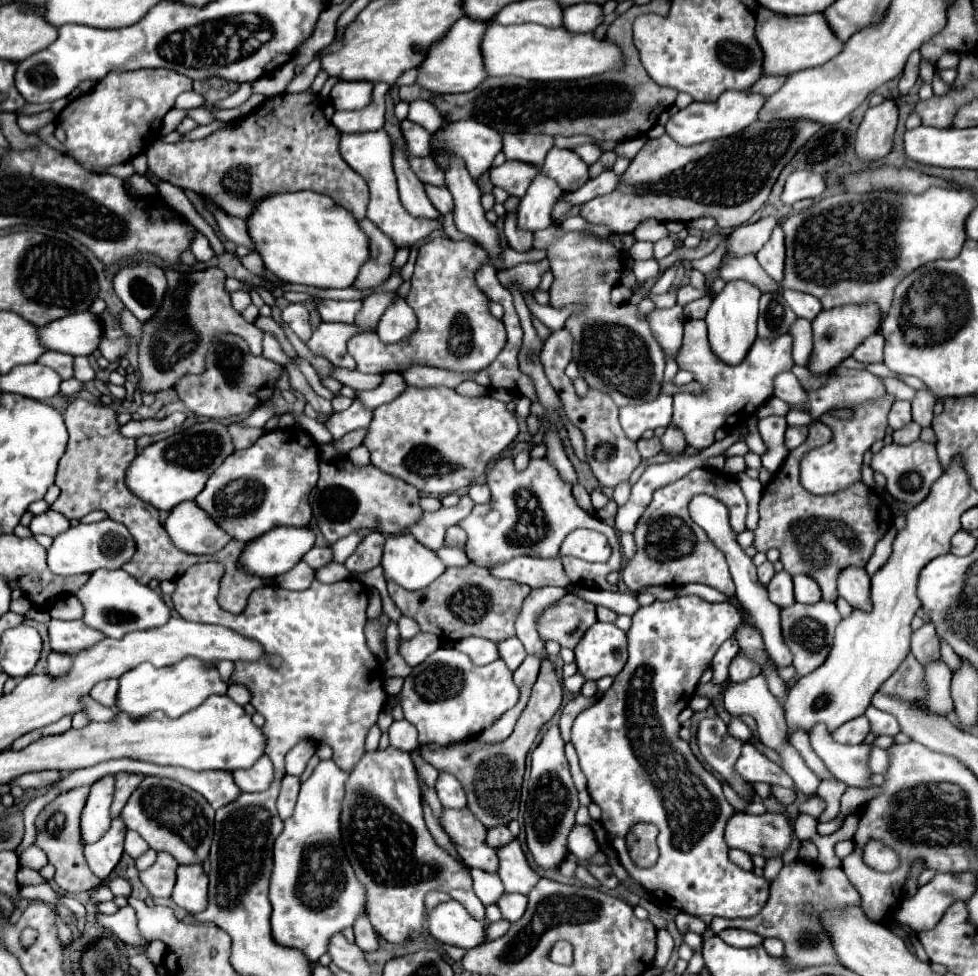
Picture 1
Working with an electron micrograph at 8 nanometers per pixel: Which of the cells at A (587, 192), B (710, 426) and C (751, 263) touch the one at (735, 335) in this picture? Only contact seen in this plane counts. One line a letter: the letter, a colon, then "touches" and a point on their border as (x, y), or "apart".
A: apart
B: touches (719, 357)
C: touches (749, 282)

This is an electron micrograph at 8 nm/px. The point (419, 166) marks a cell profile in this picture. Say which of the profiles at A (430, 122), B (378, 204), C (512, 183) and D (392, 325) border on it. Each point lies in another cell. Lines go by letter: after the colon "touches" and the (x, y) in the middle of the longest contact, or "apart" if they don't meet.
A: apart
B: apart
C: apart
D: apart

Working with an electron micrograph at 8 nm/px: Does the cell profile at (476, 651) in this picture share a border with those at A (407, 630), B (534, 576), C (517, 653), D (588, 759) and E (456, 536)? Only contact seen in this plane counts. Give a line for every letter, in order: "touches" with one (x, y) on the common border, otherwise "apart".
A: apart
B: apart
C: touches (497, 651)
D: apart
E: apart

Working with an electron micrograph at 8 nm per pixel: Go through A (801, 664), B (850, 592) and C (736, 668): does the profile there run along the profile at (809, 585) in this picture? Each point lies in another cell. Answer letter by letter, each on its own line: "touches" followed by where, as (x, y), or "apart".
A: touches (808, 603)
B: apart
C: apart

